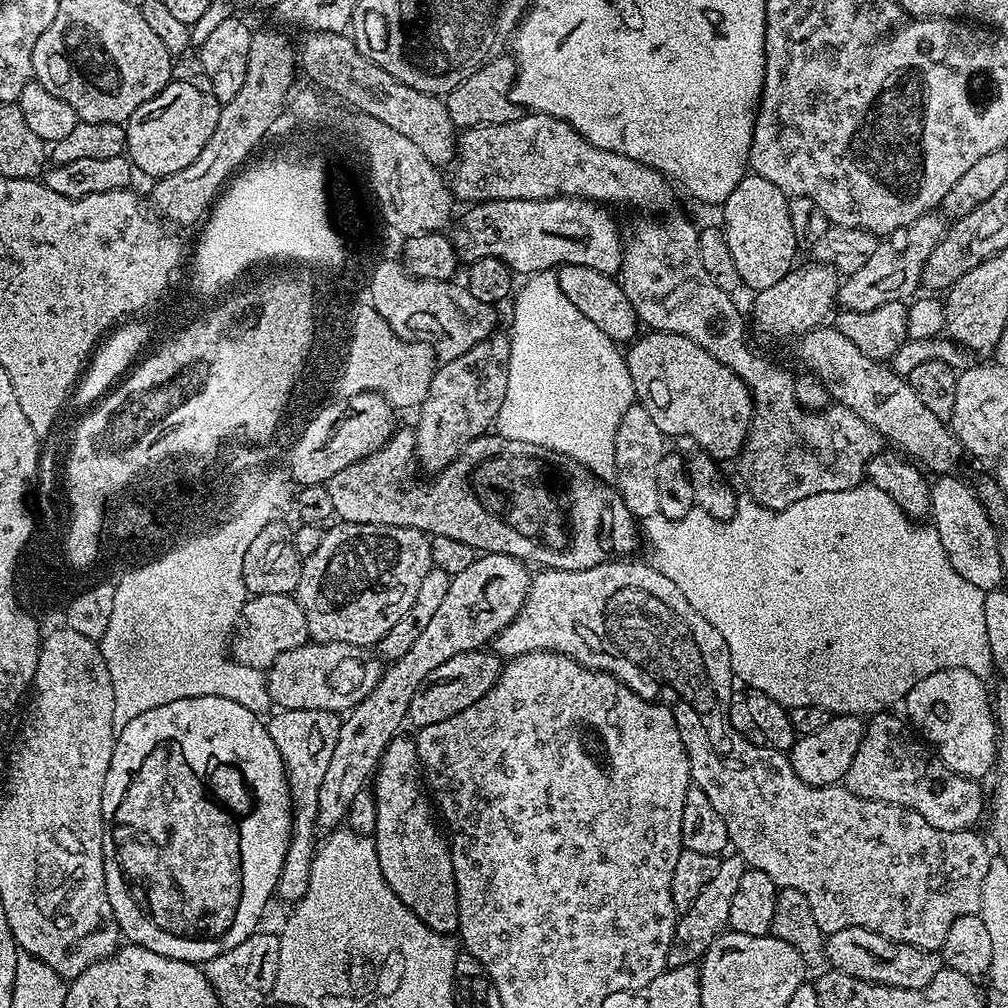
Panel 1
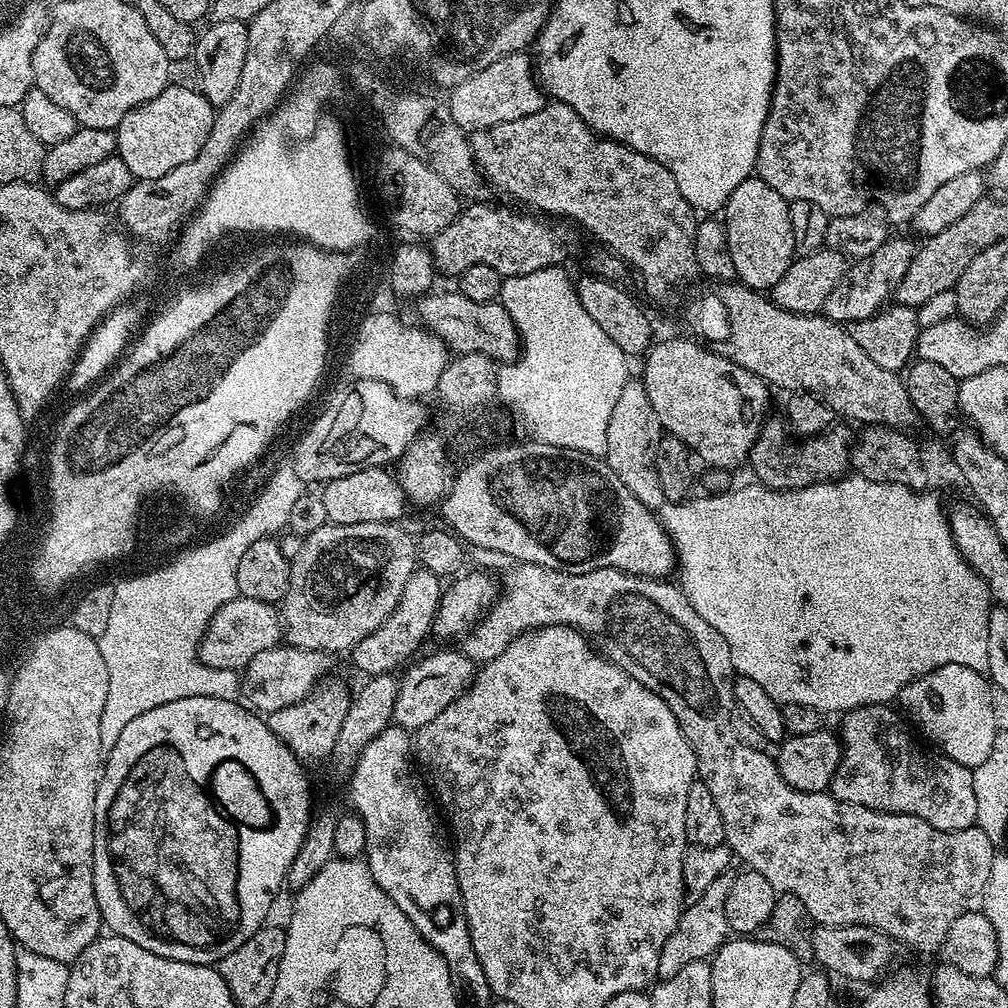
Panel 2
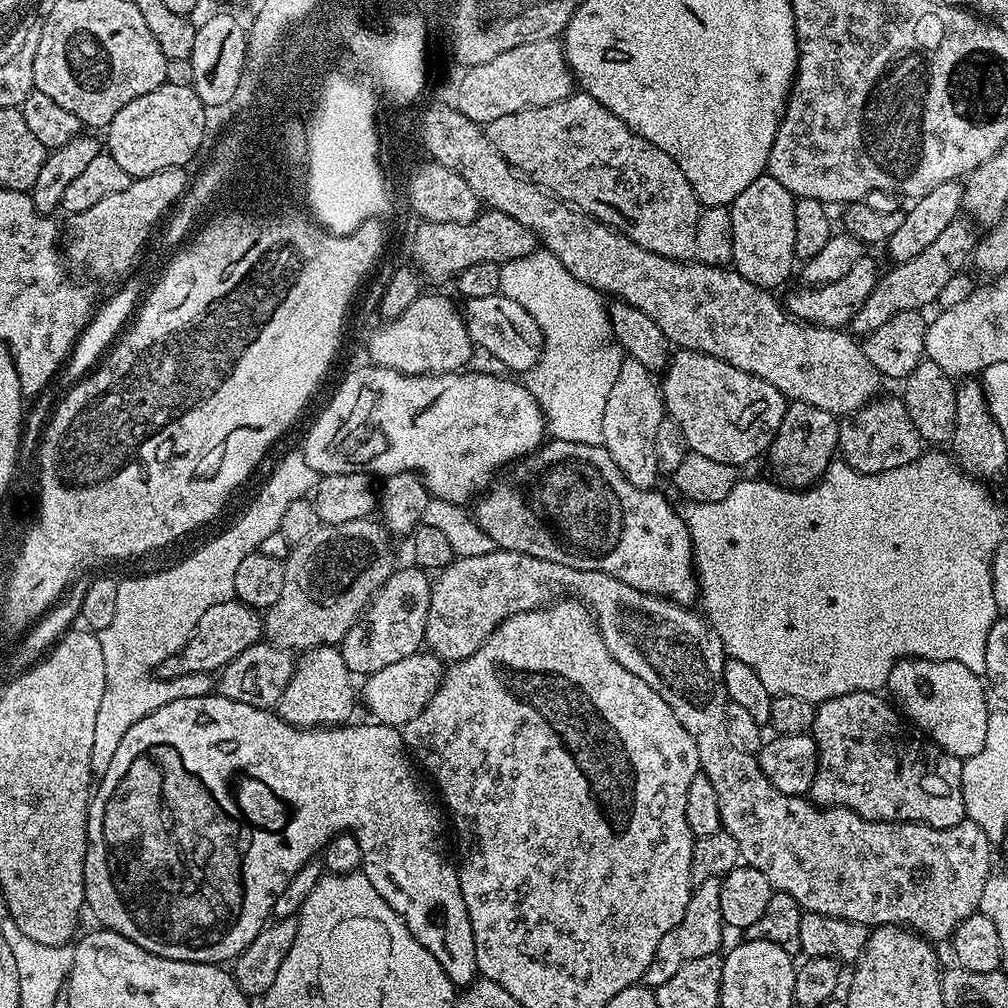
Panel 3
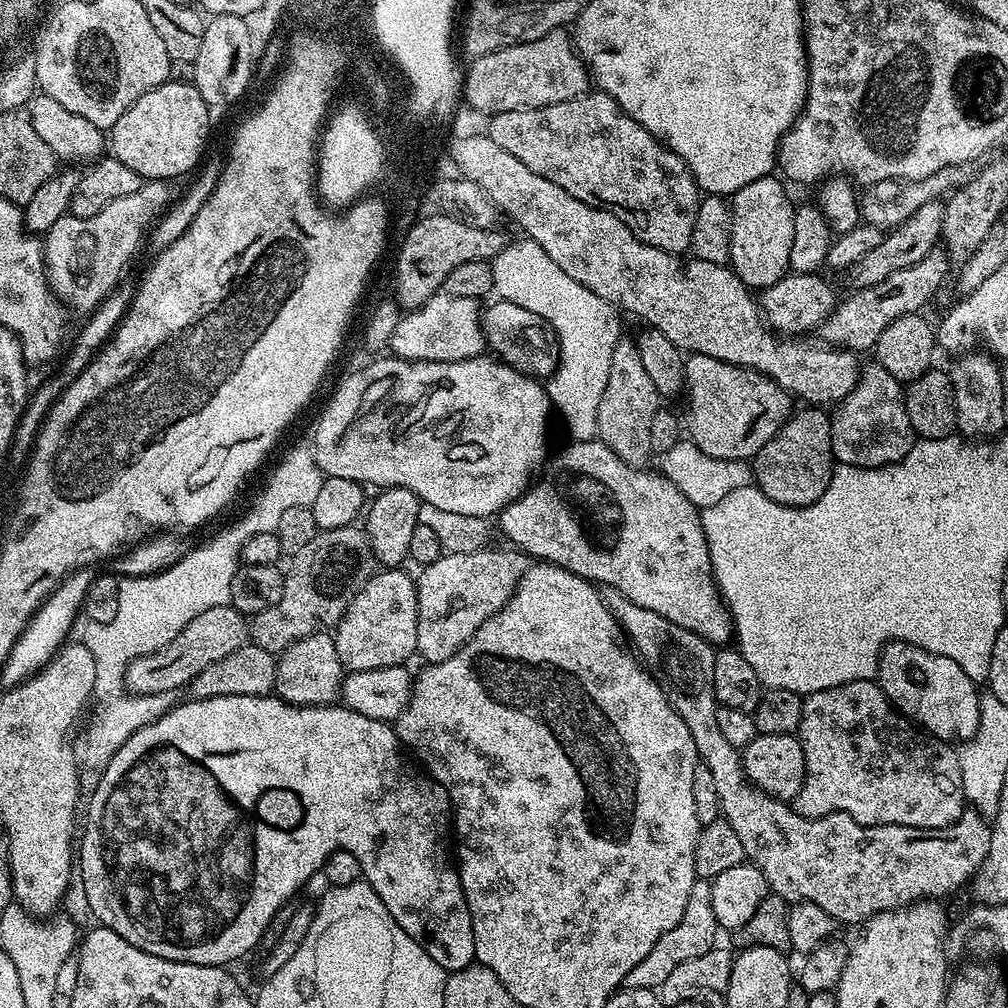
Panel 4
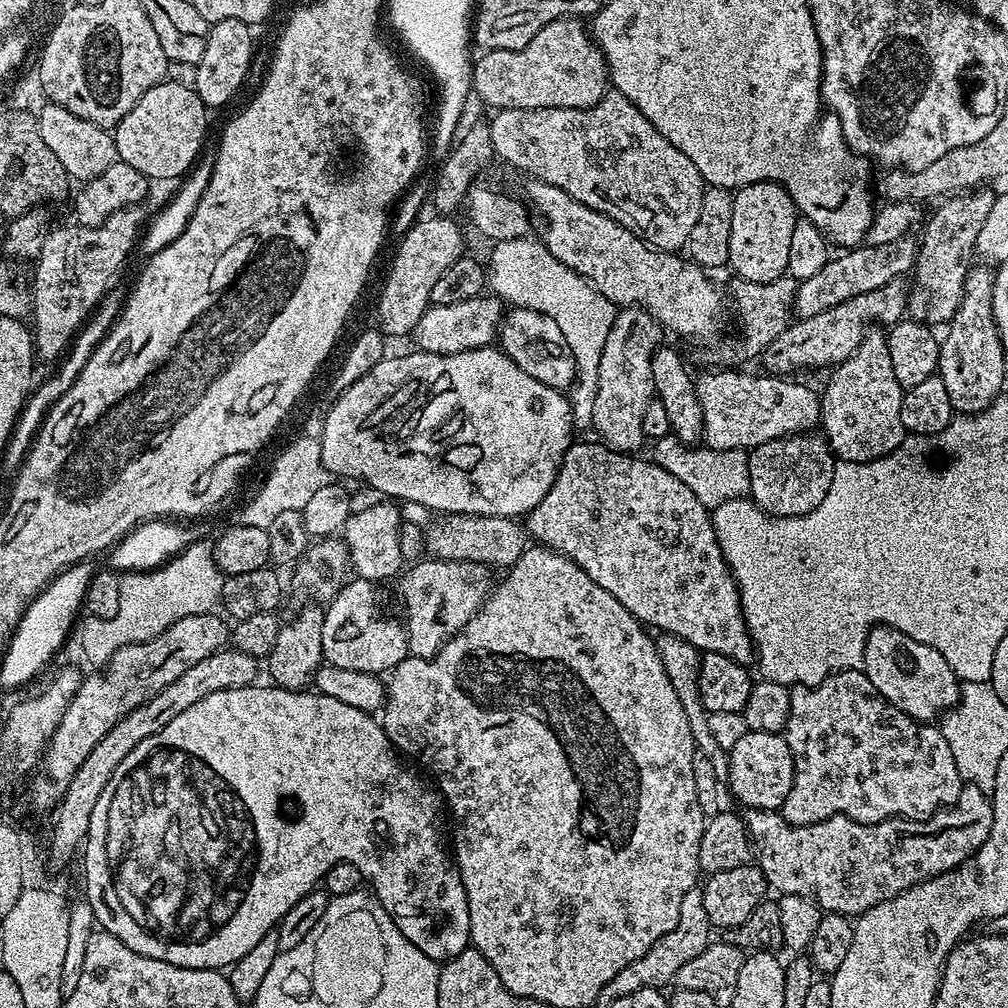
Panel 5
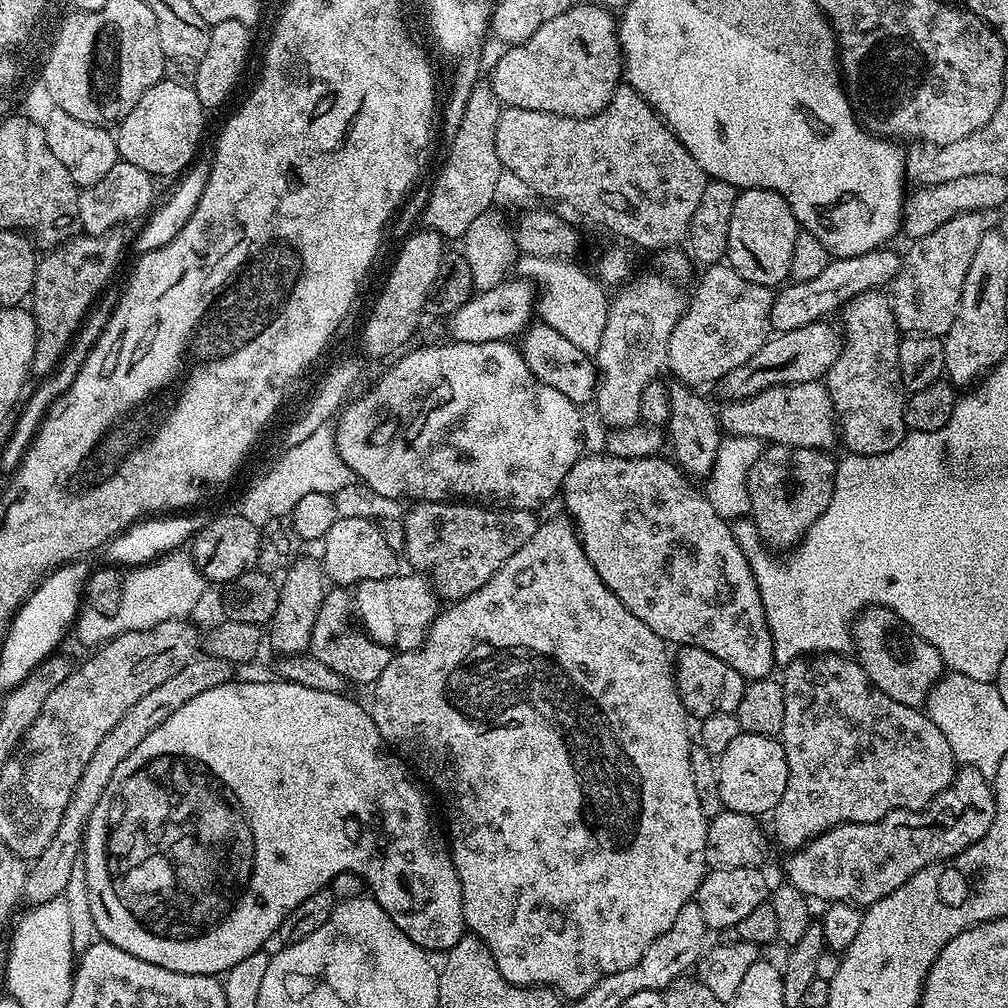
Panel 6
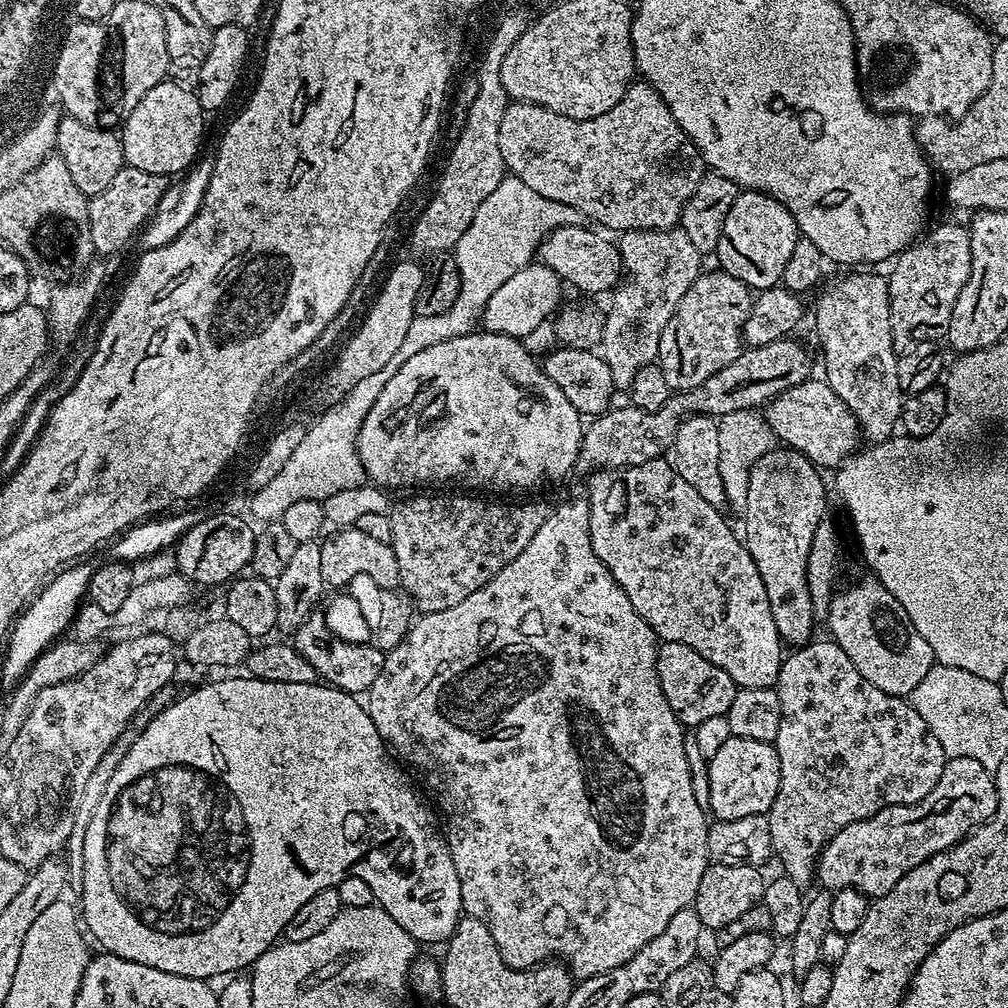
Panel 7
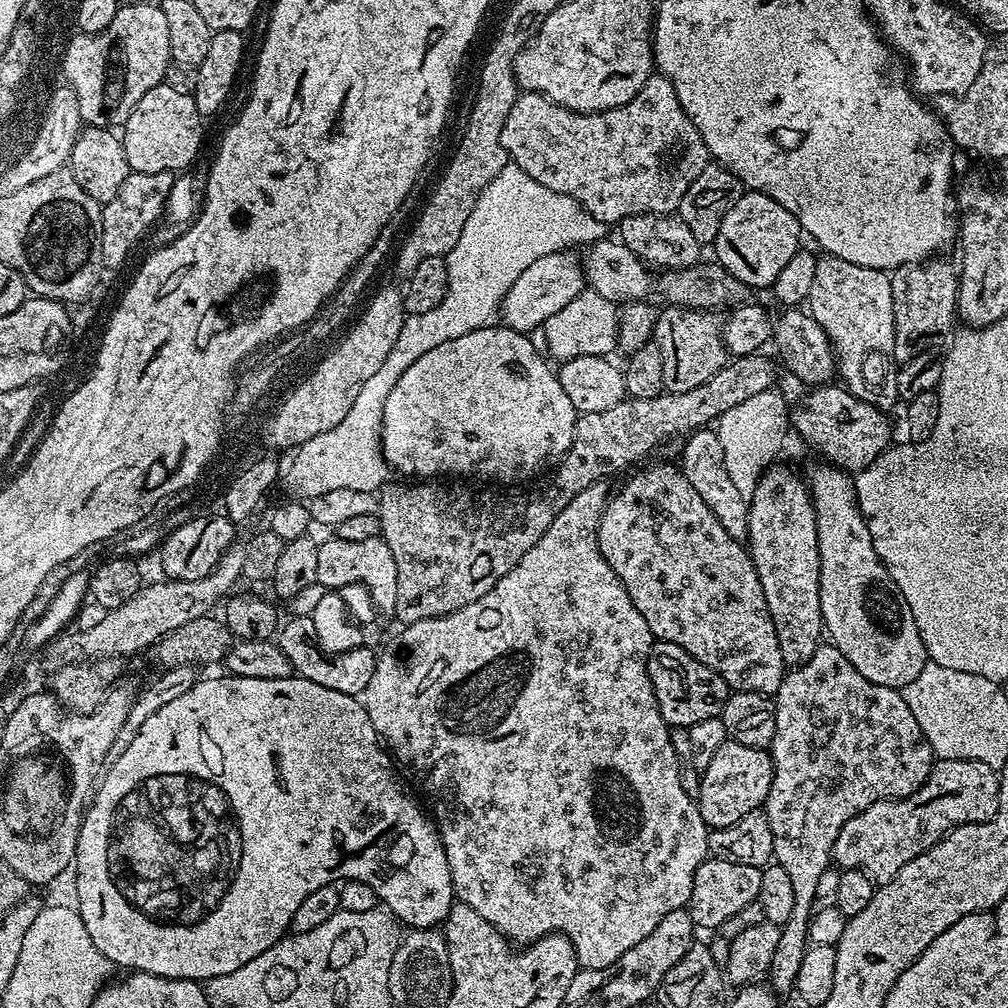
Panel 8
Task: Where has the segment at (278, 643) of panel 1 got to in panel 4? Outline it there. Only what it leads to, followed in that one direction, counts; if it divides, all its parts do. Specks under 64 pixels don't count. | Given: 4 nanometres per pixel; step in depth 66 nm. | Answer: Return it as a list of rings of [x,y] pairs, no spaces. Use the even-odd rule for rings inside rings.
[[[231,604],[202,610],[202,614],[198,614],[198,618],[189,622],[166,646],[128,663],[124,671],[127,691],[137,696],[149,696],[159,692],[176,692],[183,684],[184,687],[191,685],[192,679],[206,670],[210,662],[218,662],[218,658],[226,658],[226,654],[249,643],[248,625],[245,616]]]

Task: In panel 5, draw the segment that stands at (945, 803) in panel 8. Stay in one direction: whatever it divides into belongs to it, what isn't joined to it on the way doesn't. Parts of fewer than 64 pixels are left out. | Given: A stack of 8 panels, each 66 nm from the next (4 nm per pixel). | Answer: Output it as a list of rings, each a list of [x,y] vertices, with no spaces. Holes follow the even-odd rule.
[[[964,784],[960,789],[958,798],[947,808],[941,808],[939,812],[928,817],[927,820],[905,820],[903,818],[889,818],[883,820],[880,824],[865,824],[858,820],[851,820],[849,816],[835,816],[829,820],[823,820],[817,824],[798,824],[793,825],[786,822],[779,811],[763,812],[757,808],[747,809],[743,813],[744,824],[748,827],[748,837],[752,840],[752,850],[754,853],[755,863],[762,870],[765,880],[773,889],[777,888],[777,893],[786,896],[805,896],[810,898],[825,913],[837,912],[849,918],[861,916],[866,910],[894,898],[898,893],[910,890],[915,884],[921,884],[923,880],[928,880],[940,872],[950,872],[957,868],[966,858],[970,858],[986,842],[986,838],[992,829],[992,814],[994,811],[994,800],[989,793],[984,792],[981,788],[975,788],[972,784]]]

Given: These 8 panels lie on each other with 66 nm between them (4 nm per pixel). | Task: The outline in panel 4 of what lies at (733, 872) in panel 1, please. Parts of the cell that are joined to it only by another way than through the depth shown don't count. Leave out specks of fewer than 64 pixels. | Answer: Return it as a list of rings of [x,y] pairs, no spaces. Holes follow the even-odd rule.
[[[697,878],[690,888],[690,895],[686,900],[686,907],[682,912],[682,921],[678,922],[674,929],[668,930],[658,938],[654,944],[654,949],[650,950],[644,958],[624,979],[623,987],[630,989],[650,989],[658,990],[662,983],[670,978],[671,971],[680,966],[682,962],[698,958],[699,955],[706,954],[716,946],[716,934],[720,932],[720,927],[714,916],[711,905],[710,890],[712,884],[709,879]]]

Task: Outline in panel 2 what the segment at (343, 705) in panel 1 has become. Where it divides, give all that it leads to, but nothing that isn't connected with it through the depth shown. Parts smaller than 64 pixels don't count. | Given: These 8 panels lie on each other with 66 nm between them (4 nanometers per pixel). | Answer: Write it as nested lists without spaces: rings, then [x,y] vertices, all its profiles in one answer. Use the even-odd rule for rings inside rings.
[[[277,646],[270,650],[262,650],[262,654],[258,654],[248,663],[248,667],[242,672],[242,692],[246,697],[247,703],[251,705],[257,713],[267,714],[274,710],[286,710],[286,706],[294,706],[301,704],[305,698],[321,683],[324,671],[327,670],[328,664],[325,653],[315,652],[314,650],[306,650],[305,648],[294,648],[291,646]]]

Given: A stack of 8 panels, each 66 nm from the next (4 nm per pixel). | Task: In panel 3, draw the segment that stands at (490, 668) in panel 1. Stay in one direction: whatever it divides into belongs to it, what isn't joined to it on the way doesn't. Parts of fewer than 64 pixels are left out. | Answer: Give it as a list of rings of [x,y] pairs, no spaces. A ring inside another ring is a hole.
[[[427,650],[410,654],[410,658],[402,658],[402,662],[394,662],[367,677],[362,684],[362,704],[368,707],[368,712],[377,724],[388,724],[392,728],[403,729],[434,698],[440,689],[446,671],[445,661],[439,660]]]

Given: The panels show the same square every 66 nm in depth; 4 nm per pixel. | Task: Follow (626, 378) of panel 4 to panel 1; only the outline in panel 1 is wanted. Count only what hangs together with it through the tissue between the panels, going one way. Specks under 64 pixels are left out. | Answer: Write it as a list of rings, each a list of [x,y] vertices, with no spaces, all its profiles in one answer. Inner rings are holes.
[[[634,402],[622,414],[614,438],[614,462],[616,463],[615,487],[624,497],[624,504],[632,512],[633,517],[647,518],[659,513],[658,506],[658,462],[662,462],[666,451],[666,437],[658,426],[654,426],[654,418],[646,414],[640,403]]]

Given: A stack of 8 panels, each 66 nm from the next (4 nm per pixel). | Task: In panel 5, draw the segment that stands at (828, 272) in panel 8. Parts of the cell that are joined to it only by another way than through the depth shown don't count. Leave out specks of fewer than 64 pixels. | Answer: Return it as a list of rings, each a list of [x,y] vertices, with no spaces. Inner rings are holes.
[[[870,330],[862,338],[858,350],[850,358],[831,369],[832,377],[828,380],[824,392],[819,393],[820,422],[822,435],[832,448],[832,454],[837,461],[849,460],[850,462],[870,462],[890,454],[906,435],[902,424],[902,402],[905,389],[894,378],[894,365],[890,362],[890,346],[887,335],[880,330]]]

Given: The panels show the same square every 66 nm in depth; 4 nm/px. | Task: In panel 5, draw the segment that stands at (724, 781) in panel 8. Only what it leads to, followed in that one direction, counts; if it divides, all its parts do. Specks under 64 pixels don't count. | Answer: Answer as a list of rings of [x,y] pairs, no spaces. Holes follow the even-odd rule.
[[[747,732],[736,745],[727,749],[728,775],[726,788],[736,795],[745,809],[757,808],[763,812],[783,809],[786,794],[794,782],[794,758],[790,746],[779,732]]]

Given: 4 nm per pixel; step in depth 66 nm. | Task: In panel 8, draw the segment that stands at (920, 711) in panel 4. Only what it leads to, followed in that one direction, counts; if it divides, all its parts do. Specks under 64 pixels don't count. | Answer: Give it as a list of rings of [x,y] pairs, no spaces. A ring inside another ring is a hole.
[[[828,462],[822,463],[810,476],[812,501],[816,511],[818,526],[818,550],[820,551],[820,605],[824,619],[824,632],[832,635],[831,643],[842,655],[870,682],[878,686],[890,686],[902,690],[928,665],[928,651],[922,642],[922,634],[918,634],[918,626],[914,622],[914,614],[910,614],[910,606],[906,598],[892,583],[884,562],[878,558],[874,550],[874,542],[870,538],[870,530],[866,526],[864,516],[860,512],[860,503],[856,501],[856,485],[853,477],[844,469]]]

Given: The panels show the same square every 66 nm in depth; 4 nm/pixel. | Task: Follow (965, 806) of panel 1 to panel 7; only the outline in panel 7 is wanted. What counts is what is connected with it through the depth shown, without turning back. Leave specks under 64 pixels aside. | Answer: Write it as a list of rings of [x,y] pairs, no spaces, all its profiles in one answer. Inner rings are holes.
[[[816,638],[789,652],[792,653],[789,656],[787,653],[781,659],[780,676],[774,685],[778,694],[778,702],[782,702],[782,722],[778,726],[778,738],[774,741],[780,763],[780,785],[778,794],[766,815],[770,826],[772,850],[775,859],[777,861],[780,859],[780,864],[784,867],[781,868],[783,875],[788,876],[801,890],[804,890],[807,889],[808,883],[813,883],[814,869],[820,858],[820,851],[827,846],[834,834],[838,834],[838,830],[850,826],[855,820],[870,818],[883,808],[889,808],[895,804],[916,804],[922,798],[926,798],[926,794],[930,794],[930,790],[934,790],[934,786],[938,786],[938,778],[942,778],[946,757],[938,738],[934,738],[934,734],[930,734],[930,726],[926,726],[926,722],[922,722],[922,714],[918,714],[918,710],[914,710],[911,702],[902,696],[886,694],[882,690],[878,690],[878,686],[866,682],[866,678],[862,678],[862,674],[858,674],[854,662],[850,662],[850,658],[846,658],[846,650],[842,650],[842,646],[838,646],[835,640]]]

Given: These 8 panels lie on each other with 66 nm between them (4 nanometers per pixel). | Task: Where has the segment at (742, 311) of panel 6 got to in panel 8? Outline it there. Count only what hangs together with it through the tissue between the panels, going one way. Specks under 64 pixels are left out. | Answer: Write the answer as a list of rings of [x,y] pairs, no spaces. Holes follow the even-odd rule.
[[[668,306],[656,318],[654,343],[662,350],[662,378],[668,392],[685,392],[702,386],[729,363],[722,320],[715,311]]]

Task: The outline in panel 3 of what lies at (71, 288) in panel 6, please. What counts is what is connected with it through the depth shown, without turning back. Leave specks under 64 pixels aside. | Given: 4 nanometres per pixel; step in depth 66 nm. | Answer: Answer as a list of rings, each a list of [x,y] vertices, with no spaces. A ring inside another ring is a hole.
[[[184,168],[162,170],[158,174],[137,176],[126,190],[118,190],[118,194],[110,194],[106,198],[94,202],[90,210],[71,213],[68,219],[68,233],[62,236],[62,252],[69,265],[77,264],[88,276],[97,276],[100,280],[119,281],[125,274],[133,271],[132,263],[140,256],[144,243],[152,236],[152,231],[169,215],[170,209],[189,191],[190,176]]]

